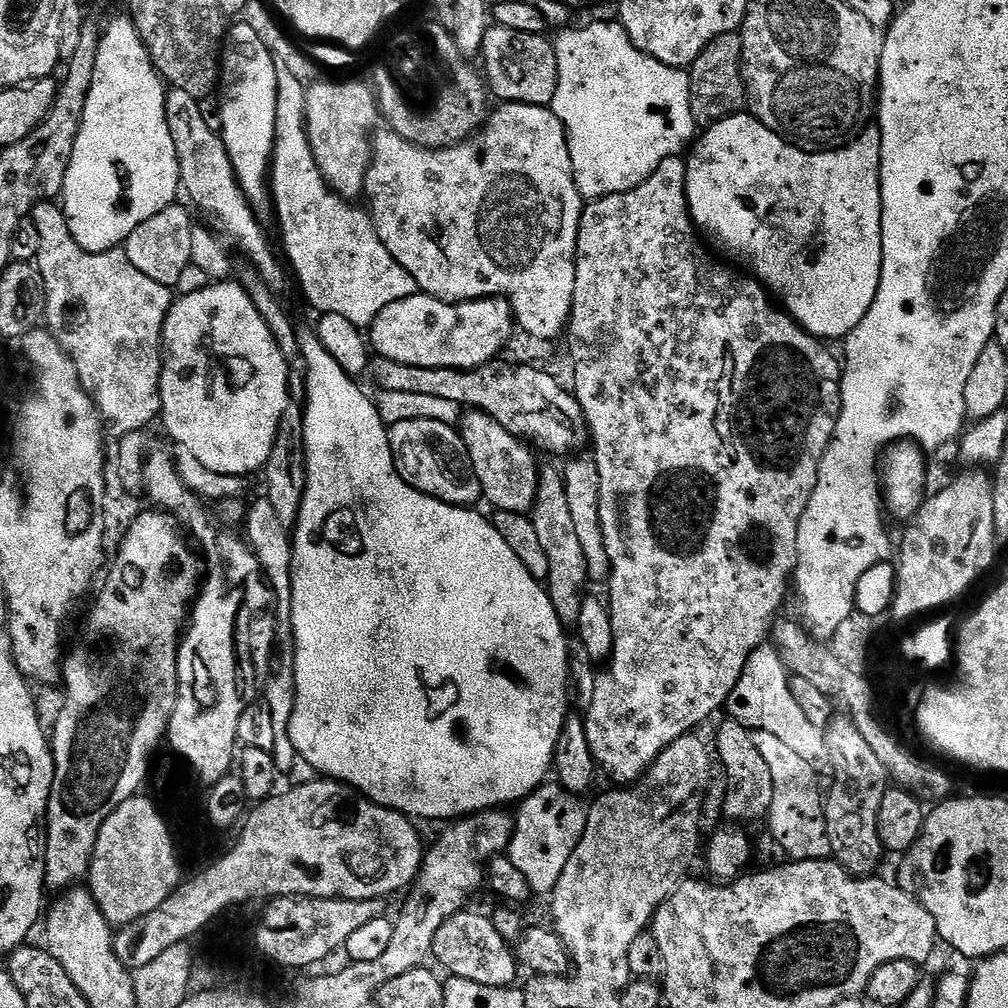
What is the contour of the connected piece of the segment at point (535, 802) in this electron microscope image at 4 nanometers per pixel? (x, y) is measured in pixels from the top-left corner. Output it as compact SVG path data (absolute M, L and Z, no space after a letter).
M545 782L519 805L506 855L522 870L522 878L526 878L533 893L551 894L558 878L562 878L562 870L566 870L566 862L570 862L570 854L574 854L574 846L586 831L588 808L580 805L580 800L579 795L566 791L559 783Z

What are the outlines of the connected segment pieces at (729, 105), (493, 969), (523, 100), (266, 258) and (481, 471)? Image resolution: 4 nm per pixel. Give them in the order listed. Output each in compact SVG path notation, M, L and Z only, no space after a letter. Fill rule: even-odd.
M734 31L714 38L714 42L710 42L710 46L706 46L690 65L690 106L696 125L717 124L722 118L745 111L748 90L744 87L743 55L742 38L739 31Z
M455 912L434 934L432 956L457 980L478 982L482 986L510 988L517 983L518 961L510 944L503 940L492 925L491 919L480 912Z
M489 27L484 39L483 75L493 97L509 104L551 105L558 82L558 62L553 41L547 35L522 34L522 30Z
M169 87L167 94L166 122L170 126L170 138L174 138L174 150L178 154L183 191L185 193L188 191L189 198L206 215L216 219L215 227L229 241L232 239L236 243L237 250L253 264L249 265L254 269L256 275L273 292L283 293L285 265L282 263L277 249L276 252L272 249L272 244L268 241L263 226L260 225L263 224L261 217L252 211L250 202L244 196L242 186L234 174L234 166L230 166L230 154L226 154L226 146L221 140L219 132L210 130L210 126L206 126L201 101L186 94L186 90L178 90L174 87Z
M465 411L458 423L458 431L470 454L474 474L478 474L483 499L488 499L493 509L502 512L531 513L540 481L537 453L520 437L510 434L502 422L494 422L494 418L485 412Z

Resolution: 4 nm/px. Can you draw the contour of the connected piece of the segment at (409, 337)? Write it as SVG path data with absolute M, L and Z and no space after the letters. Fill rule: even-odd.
M417 294L402 298L402 302L390 302L390 306L386 306L386 310L374 318L370 325L370 348L376 356L390 358L390 362L402 362L406 366L474 370L493 363L499 357L496 355L512 340L512 328L514 332L512 305L506 300L493 298L451 304L433 296Z

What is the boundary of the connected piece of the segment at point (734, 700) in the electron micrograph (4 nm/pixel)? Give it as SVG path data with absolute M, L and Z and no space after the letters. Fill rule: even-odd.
M764 643L758 650L754 650L738 686L734 686L726 705L727 715L751 731L766 730L774 734L795 753L806 758L806 761L820 766L823 760L829 759L825 729L812 726L806 715L802 714L801 707L790 692L789 677L789 670L782 662L780 651L771 643Z

